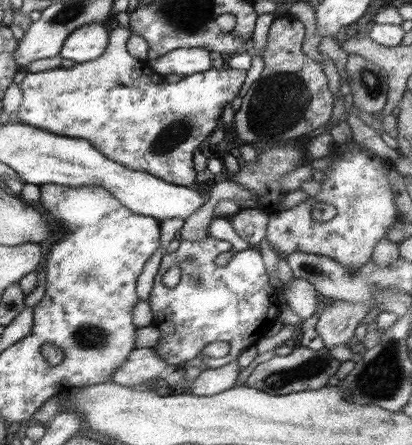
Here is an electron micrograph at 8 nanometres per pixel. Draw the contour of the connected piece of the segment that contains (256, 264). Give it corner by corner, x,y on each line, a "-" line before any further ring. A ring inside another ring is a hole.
208,236
195,242
180,240
174,252
162,255
147,302
153,317
152,325
160,334
152,349
167,364
179,365
191,360
203,346
221,340
229,345
228,353
219,358
204,356
199,365
205,369
219,368
255,345
276,320
279,314
278,291
267,283
259,251
251,247
237,251
226,265
217,267
213,263
215,256
230,248
229,242
-
187,256
193,259
188,261
-
171,266
179,268
180,279
173,288
168,288
161,283
161,276

